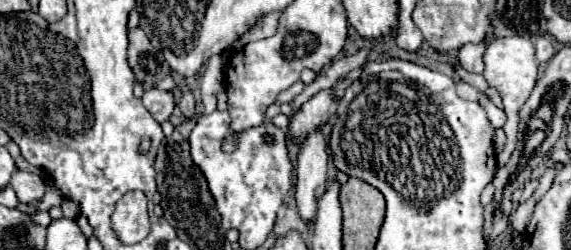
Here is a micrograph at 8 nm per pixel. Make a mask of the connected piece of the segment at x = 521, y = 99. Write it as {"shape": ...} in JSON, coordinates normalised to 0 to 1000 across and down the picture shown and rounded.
{"shape":[[[895,144],[895,152],[867,152],[863,168],[856,168],[853,200],[849,200],[849,288],[846,288],[846,304],[856,328],[856,344],[863,344],[874,368],[874,384],[881,400],[881,440],[888,456],[888,488],[881,504],[881,520],[888,536],[888,576],[884,576],[881,608],[870,624],[874,664],[881,664],[888,648],[888,632],[895,624],[895,608],[902,600],[909,440],[919,416],[919,400],[926,392],[926,376],[933,368],[937,320],[940,320],[940,232],[937,232],[937,192],[933,192],[930,160],[923,144]]]}

